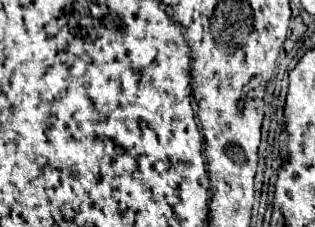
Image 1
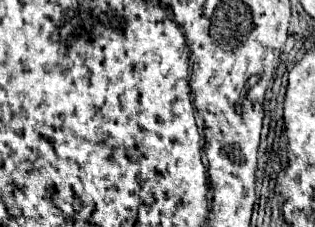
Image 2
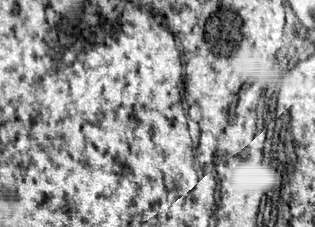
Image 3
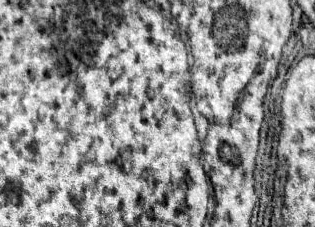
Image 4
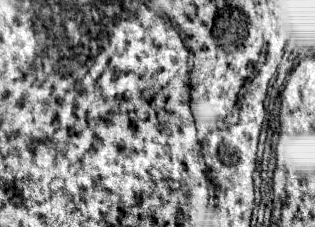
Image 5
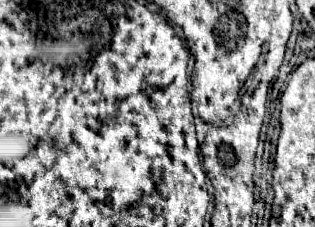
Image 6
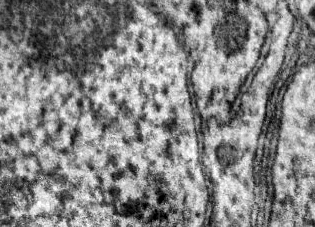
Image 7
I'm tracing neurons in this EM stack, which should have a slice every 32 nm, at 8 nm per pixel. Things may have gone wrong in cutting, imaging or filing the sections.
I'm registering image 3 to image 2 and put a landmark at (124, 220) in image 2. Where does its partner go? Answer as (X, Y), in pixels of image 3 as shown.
(117, 226)

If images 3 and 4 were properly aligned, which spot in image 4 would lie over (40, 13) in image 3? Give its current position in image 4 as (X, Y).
(47, 7)

